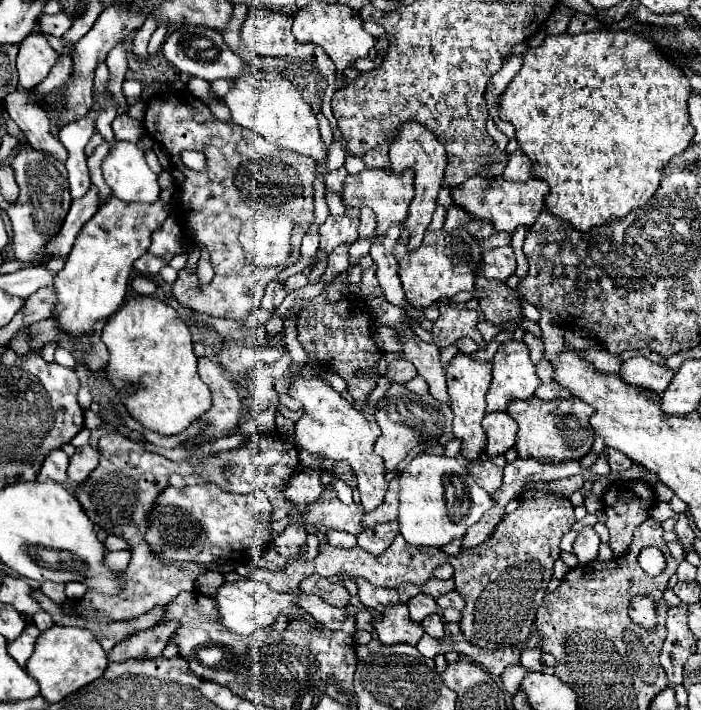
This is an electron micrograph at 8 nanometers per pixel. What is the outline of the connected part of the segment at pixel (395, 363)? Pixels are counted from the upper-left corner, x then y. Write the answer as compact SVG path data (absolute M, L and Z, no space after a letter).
M399 358L399 360L391 360L387 368L389 368L389 370L387 370L387 376L389 376L393 382L405 384L405 382L409 382L409 380L413 380L413 378L417 376L417 368L415 368L411 362L401 360L401 358Z

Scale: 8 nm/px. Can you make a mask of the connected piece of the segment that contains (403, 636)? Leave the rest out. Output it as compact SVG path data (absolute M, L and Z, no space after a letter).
M405 604L391 608L389 612L383 612L383 618L379 622L373 622L373 626L383 644L407 642L415 646L425 634L423 626L409 618L409 608Z

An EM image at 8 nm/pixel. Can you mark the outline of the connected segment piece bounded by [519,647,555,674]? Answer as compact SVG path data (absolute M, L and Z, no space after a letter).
M537 647L534 649L524 649L520 657L520 665L531 670L538 671L544 674L554 674L555 670L553 667L542 665L540 659L543 651Z

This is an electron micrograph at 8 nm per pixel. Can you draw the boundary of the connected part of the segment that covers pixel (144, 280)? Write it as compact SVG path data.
M139 275L133 278L131 286L136 293L144 296L150 296L156 290L155 283L150 278Z

